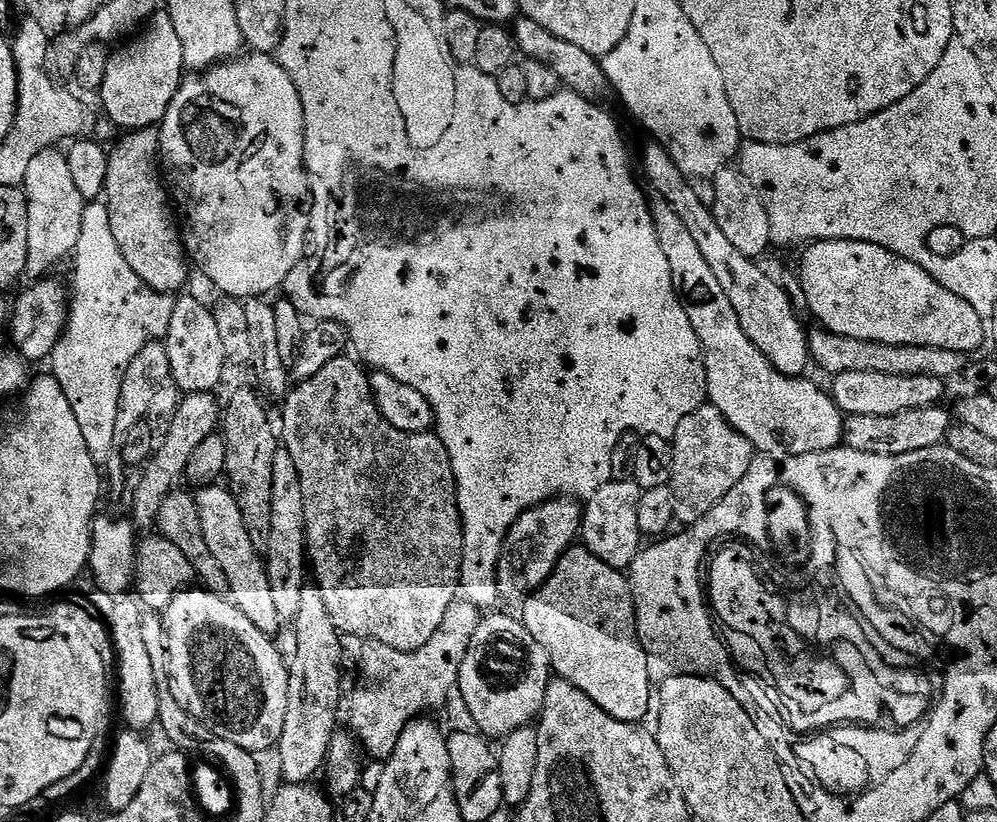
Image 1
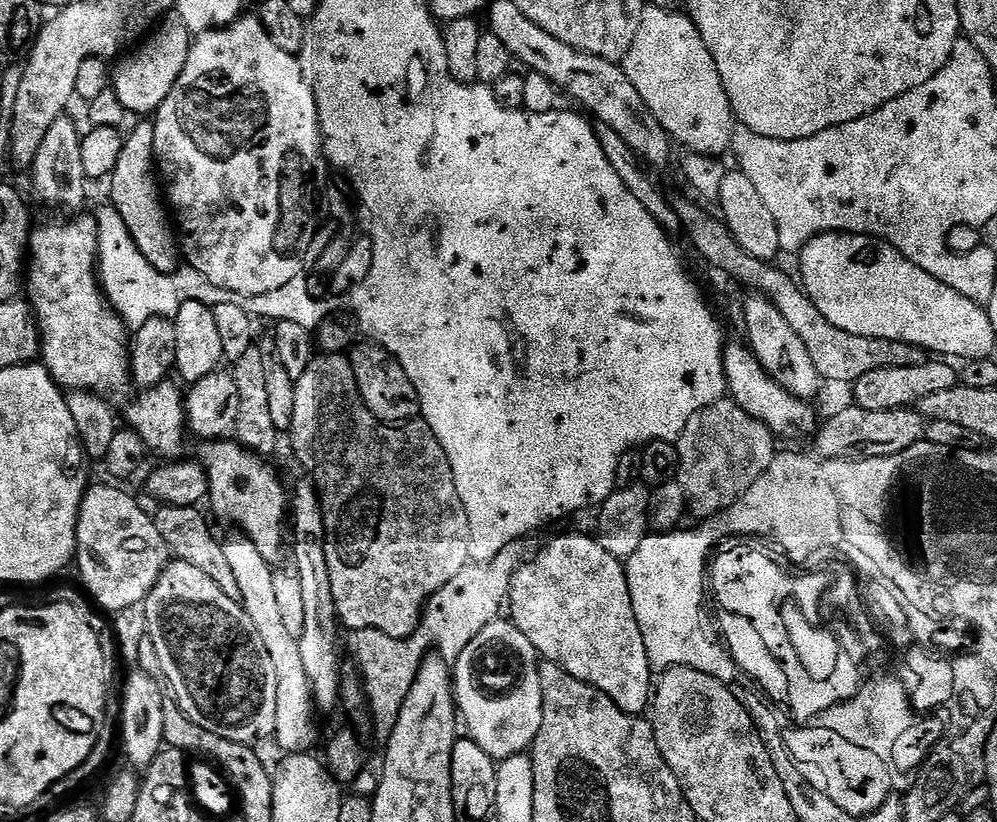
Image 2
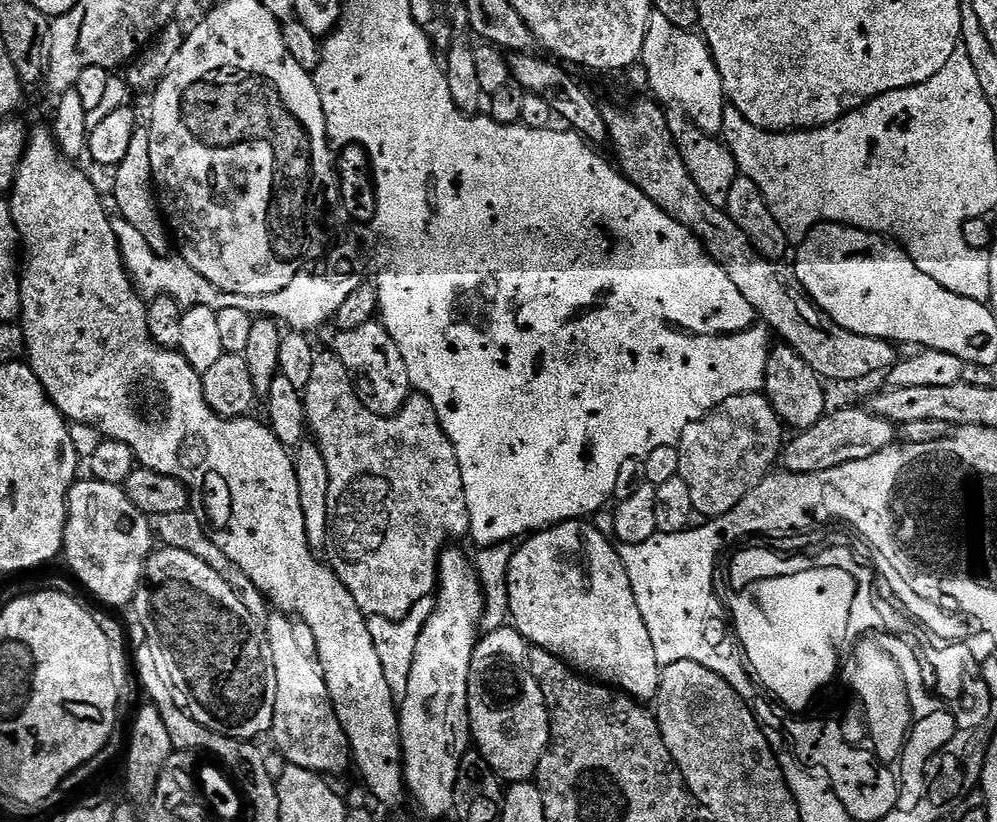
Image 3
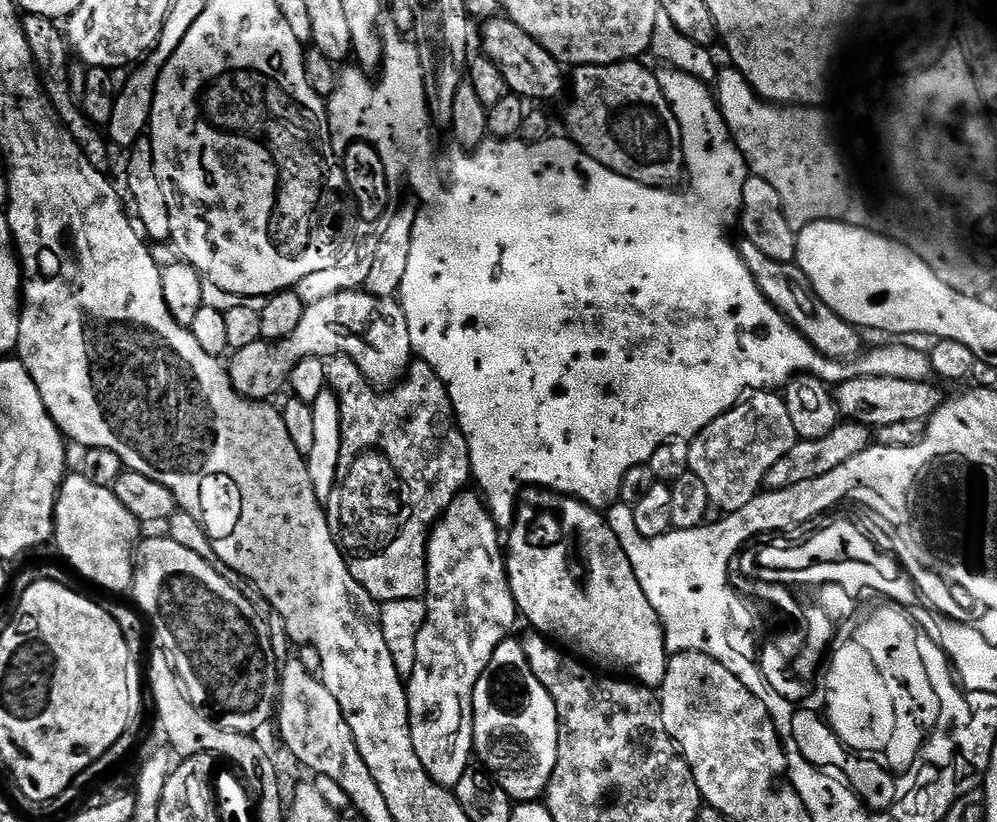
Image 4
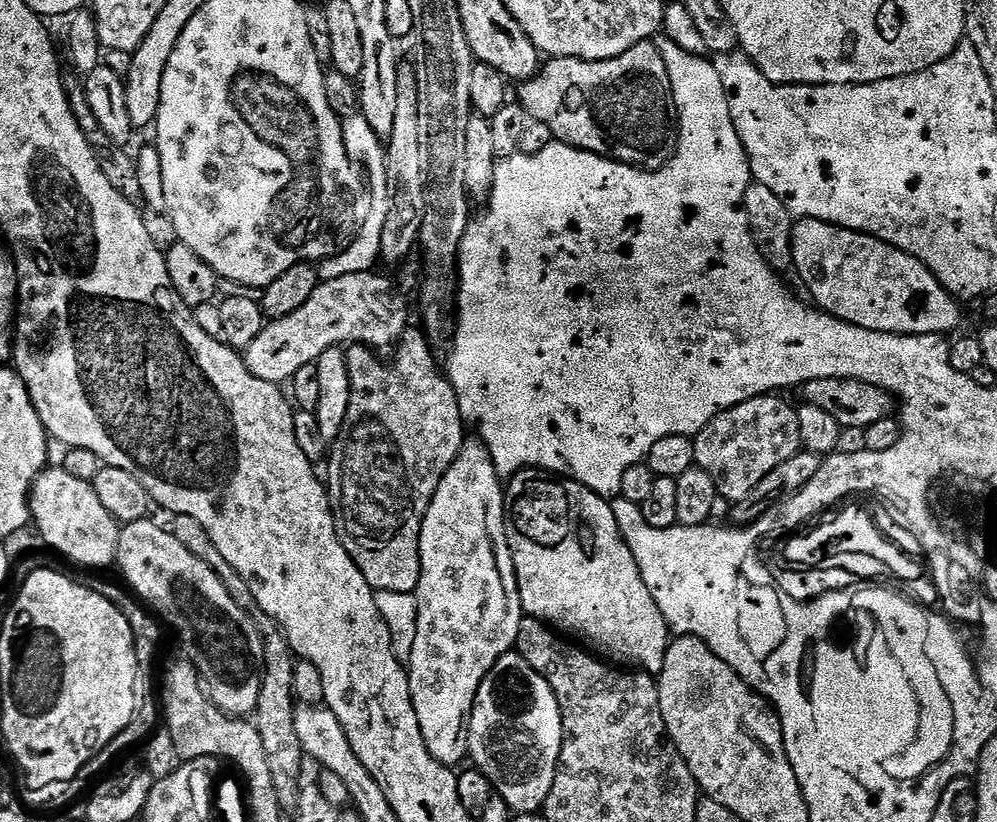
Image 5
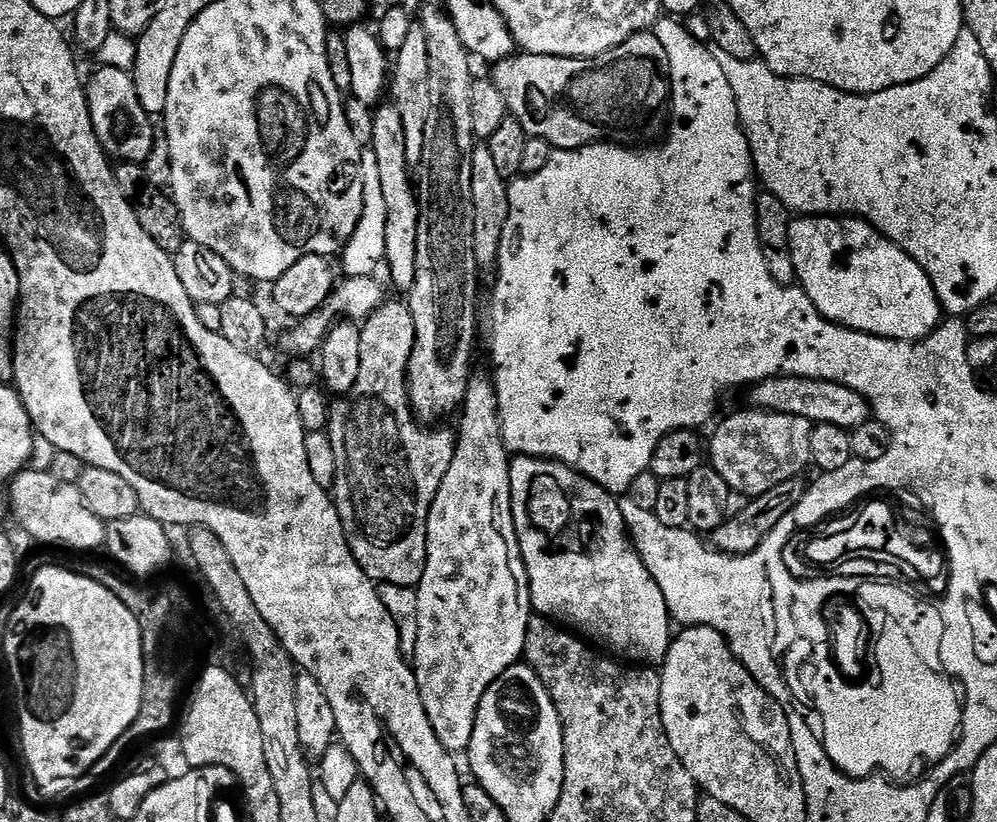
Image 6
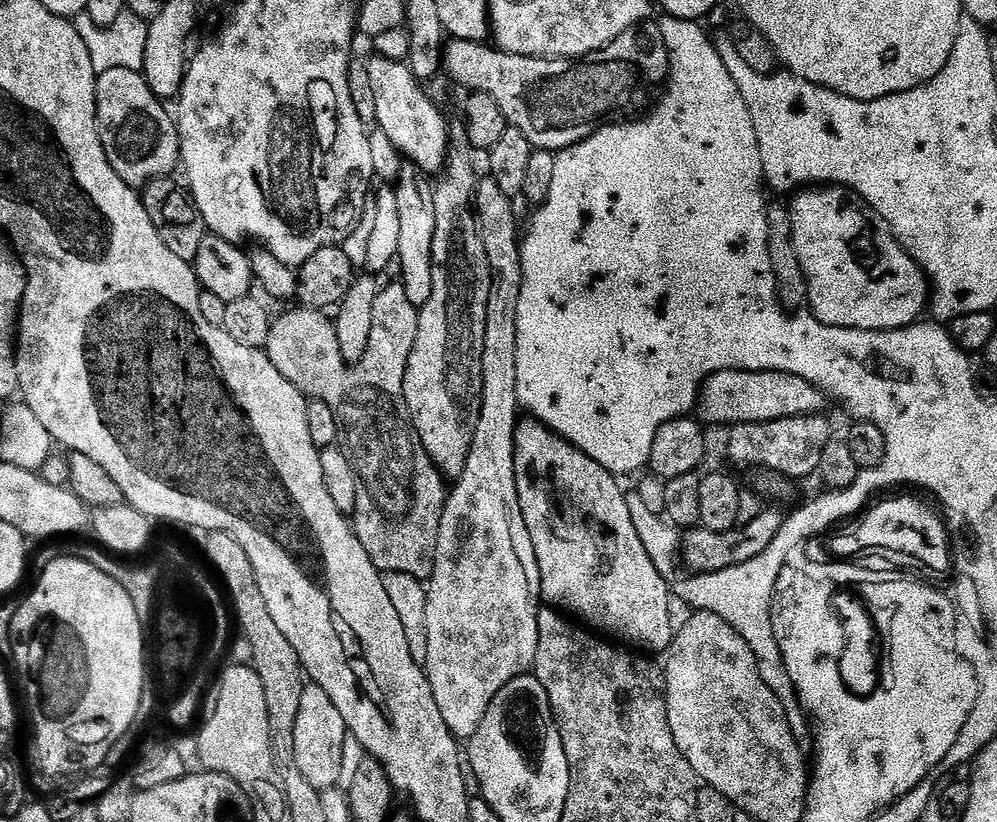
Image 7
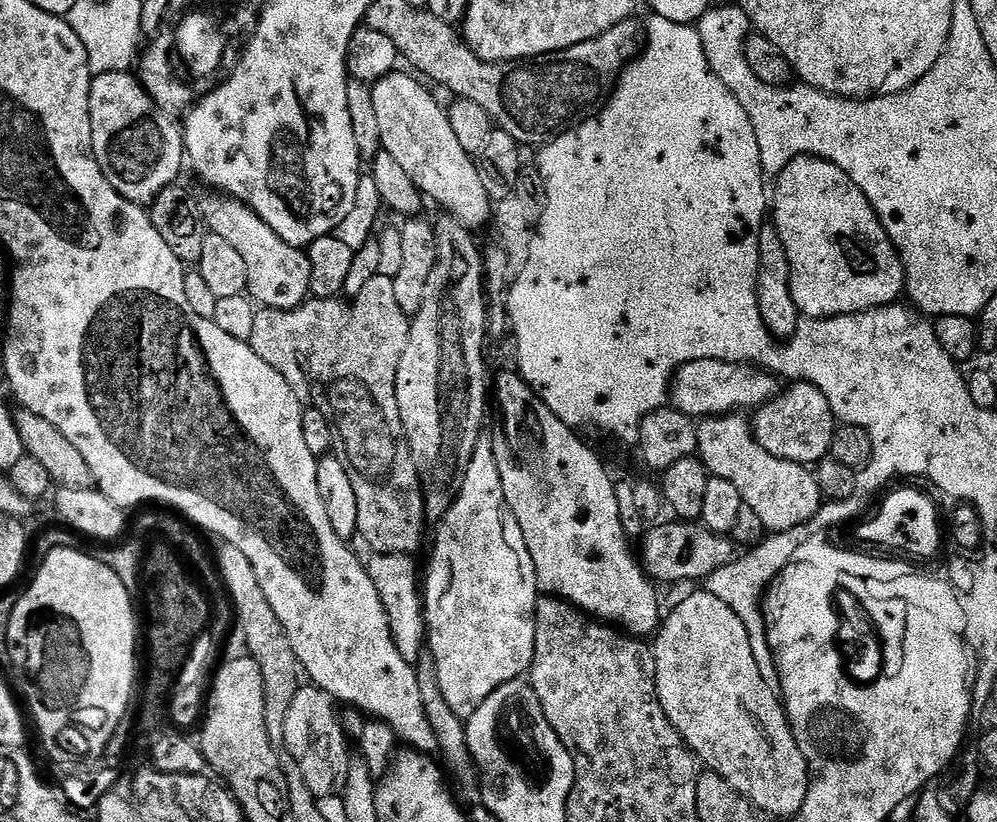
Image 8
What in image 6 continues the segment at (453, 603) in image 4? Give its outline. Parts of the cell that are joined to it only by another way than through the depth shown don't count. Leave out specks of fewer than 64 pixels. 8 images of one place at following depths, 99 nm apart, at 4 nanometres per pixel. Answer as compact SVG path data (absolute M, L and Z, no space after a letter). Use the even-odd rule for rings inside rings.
M473 375L468 382L468 389L464 395L464 402L459 409L459 430L454 436L454 447L452 450L452 461L442 478L442 486L438 486L438 494L432 503L432 509L428 512L428 537L426 538L426 570L422 574L420 583L416 585L416 622L418 634L416 635L416 649L410 657L416 673L418 690L422 694L422 706L426 710L426 718L430 718L430 726L434 728L434 734L438 736L438 742L447 752L453 754L467 753L470 746L470 738L474 734L474 722L478 714L478 706L482 702L482 694L499 676L510 666L514 666L524 654L524 643L526 642L526 626L529 618L534 614L532 611L532 599L528 589L528 575L524 569L524 560L520 557L520 547L516 541L516 531L512 521L512 506L510 503L510 453L504 446L504 437L500 435L500 411L496 405L496 390L487 375Z

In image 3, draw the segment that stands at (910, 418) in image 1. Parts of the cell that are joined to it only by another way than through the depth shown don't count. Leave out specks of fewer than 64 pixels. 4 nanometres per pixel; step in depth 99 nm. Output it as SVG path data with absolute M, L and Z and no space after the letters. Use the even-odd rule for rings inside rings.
M860 406L840 408L837 412L829 411L814 426L797 431L793 436L796 437L793 440L791 437L783 445L779 463L785 472L812 475L834 470L834 466L877 456L882 450L897 443L898 428L886 418L878 418L867 407Z

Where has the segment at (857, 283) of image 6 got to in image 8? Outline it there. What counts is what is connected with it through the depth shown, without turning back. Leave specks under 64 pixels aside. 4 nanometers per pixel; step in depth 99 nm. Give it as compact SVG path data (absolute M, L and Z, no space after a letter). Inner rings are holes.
M795 156L781 170L779 176L775 177L774 184L776 184L776 193L773 191L770 196L770 220L775 224L778 234L782 238L782 246L786 250L786 258L790 266L790 290L800 313L808 318L852 316L855 312L865 312L871 308L881 308L887 304L897 303L905 295L904 264L896 252L896 247L888 239L886 230L882 226L878 214L870 206L866 194L862 194L862 190L858 190L858 186L854 186L852 179L842 170L838 170L838 166L834 166L834 162L826 162L817 156Z

